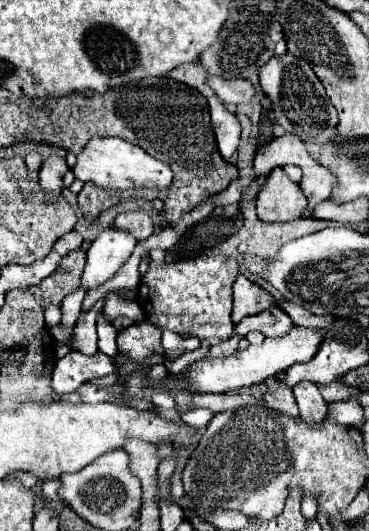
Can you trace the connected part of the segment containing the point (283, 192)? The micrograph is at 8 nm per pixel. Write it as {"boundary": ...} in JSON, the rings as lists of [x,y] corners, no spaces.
{"boundary":[[[278,167],[262,185],[256,209],[262,221],[294,221],[302,217],[306,209],[306,197],[300,185],[294,185],[284,169]]]}

